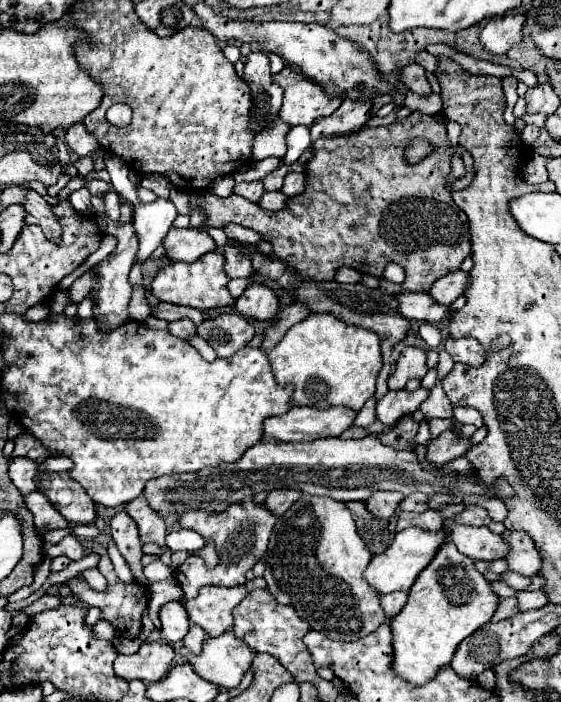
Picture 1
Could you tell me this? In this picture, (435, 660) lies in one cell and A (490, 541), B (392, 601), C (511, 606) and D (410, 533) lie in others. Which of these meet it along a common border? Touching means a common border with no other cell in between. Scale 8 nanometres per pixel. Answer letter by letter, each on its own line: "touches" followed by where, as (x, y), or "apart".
A: touches (459, 549)
B: touches (404, 605)
C: touches (495, 609)
D: touches (428, 564)

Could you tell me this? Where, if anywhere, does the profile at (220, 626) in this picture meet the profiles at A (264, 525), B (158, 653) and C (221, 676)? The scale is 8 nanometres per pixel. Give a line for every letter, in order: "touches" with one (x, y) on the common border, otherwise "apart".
A: touches (213, 585)
B: apart
C: touches (220, 634)

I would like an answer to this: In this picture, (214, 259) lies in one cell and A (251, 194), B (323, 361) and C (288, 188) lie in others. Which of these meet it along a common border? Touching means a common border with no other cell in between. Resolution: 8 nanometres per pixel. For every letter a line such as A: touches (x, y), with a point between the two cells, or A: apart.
A: apart
B: apart
C: apart

